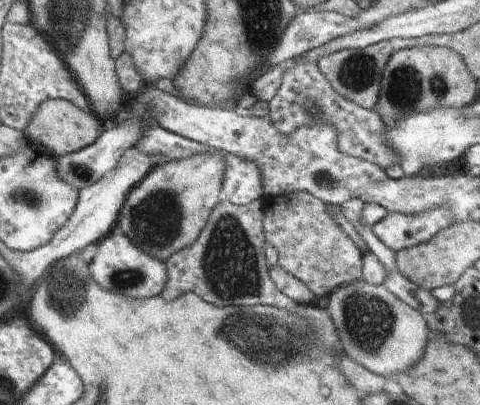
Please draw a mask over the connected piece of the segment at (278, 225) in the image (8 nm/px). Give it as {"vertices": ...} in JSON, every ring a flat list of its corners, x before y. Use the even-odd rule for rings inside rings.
{"vertices":[[305,191,262,199,265,241,277,249,281,269,309,287,315,297,329,295,362,279,363,254,327,212,323,201]]}

